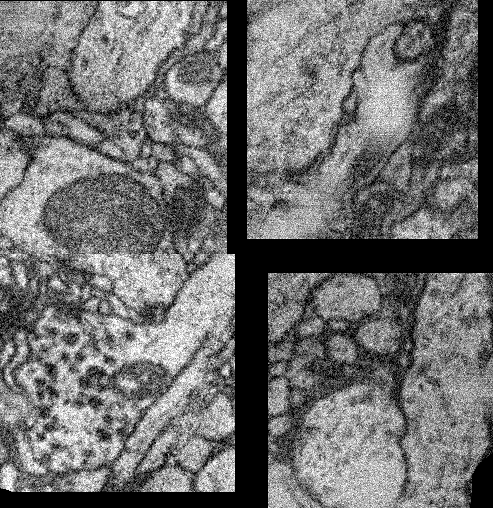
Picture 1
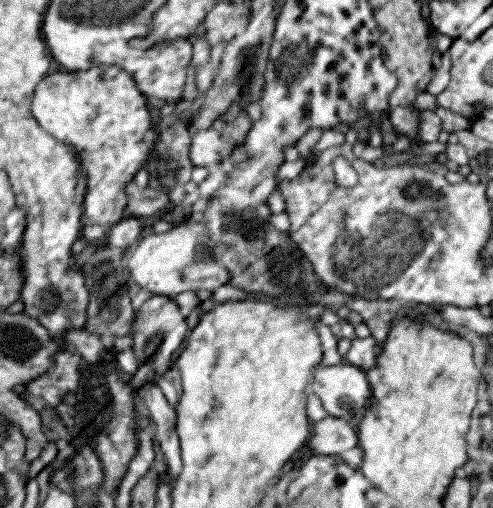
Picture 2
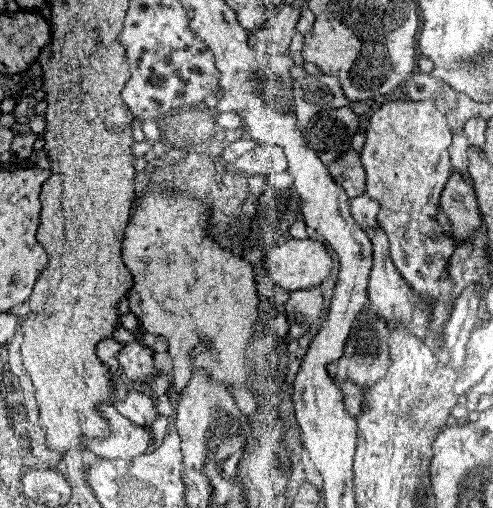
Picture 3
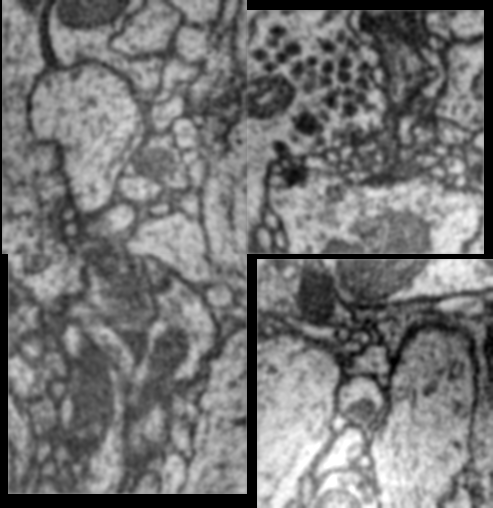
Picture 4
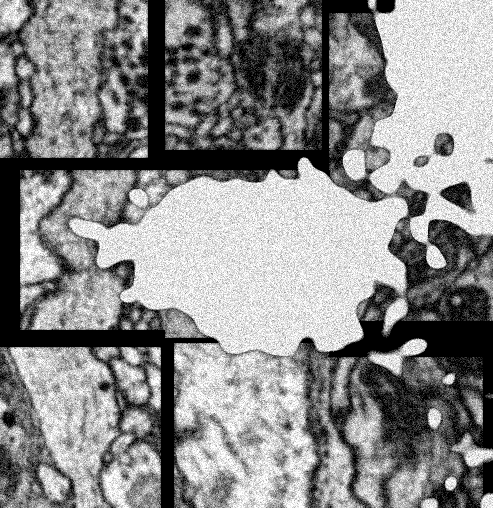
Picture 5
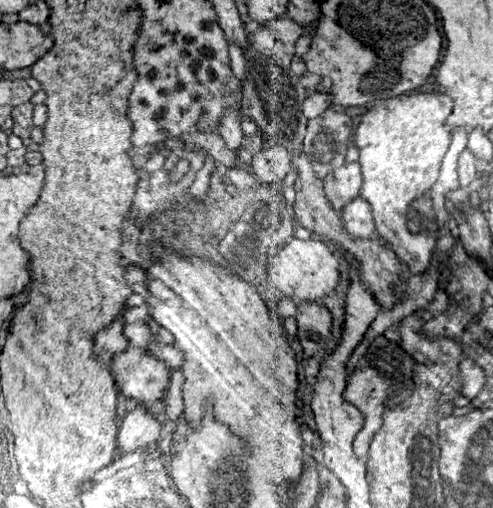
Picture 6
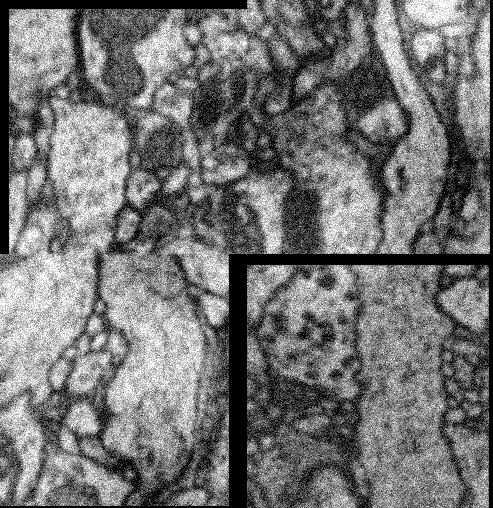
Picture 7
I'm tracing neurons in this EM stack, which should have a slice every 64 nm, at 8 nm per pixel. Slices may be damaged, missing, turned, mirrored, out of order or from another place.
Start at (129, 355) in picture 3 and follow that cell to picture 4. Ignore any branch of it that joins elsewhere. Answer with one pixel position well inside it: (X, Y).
(360, 398)

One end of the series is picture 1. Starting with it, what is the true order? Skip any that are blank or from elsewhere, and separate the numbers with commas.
1, 4, 2, 5, 6, 7, 3

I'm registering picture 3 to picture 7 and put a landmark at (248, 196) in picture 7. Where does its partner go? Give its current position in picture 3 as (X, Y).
(472, 451)

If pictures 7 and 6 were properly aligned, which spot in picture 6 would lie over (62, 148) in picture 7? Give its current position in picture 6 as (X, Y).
(438, 134)

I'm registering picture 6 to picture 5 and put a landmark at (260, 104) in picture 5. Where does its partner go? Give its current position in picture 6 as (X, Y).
(268, 129)

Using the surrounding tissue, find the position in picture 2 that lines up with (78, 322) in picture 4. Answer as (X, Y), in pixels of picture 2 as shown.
(85, 354)

